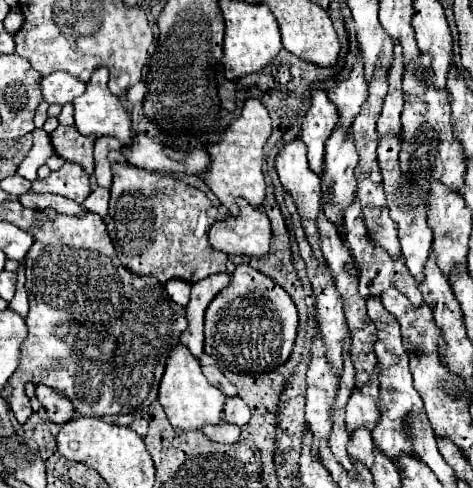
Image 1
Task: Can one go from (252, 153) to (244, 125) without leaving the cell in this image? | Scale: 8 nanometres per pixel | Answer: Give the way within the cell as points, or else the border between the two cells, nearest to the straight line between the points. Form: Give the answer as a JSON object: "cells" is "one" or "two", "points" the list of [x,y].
{"cells":"one","points":[[255,140]]}

